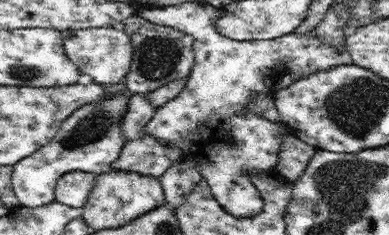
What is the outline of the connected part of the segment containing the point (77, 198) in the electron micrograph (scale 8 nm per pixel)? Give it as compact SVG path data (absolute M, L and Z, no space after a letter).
M81 170L66 173L56 185L54 193L56 200L59 203L81 209L93 189L95 179L94 173Z

